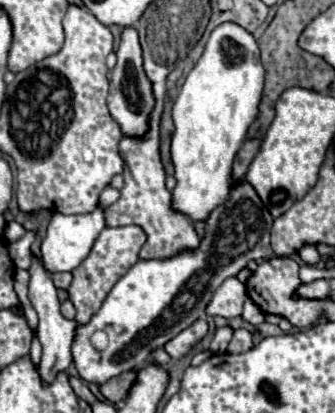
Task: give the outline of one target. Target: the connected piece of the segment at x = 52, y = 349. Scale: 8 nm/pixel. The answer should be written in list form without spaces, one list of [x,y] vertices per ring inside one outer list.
[[[31,255],[31,267],[29,267],[29,301],[33,305],[33,309],[37,311],[39,315],[39,329],[37,329],[37,335],[39,335],[39,341],[41,341],[41,347],[43,347],[43,357],[41,357],[41,363],[39,363],[39,375],[43,379],[43,383],[51,383],[55,379],[55,375],[59,371],[65,371],[73,357],[71,357],[71,343],[73,343],[73,337],[75,337],[75,321],[69,321],[61,315],[59,311],[59,299],[57,299],[57,289],[51,281],[51,273],[45,269],[43,261],[35,255]]]

